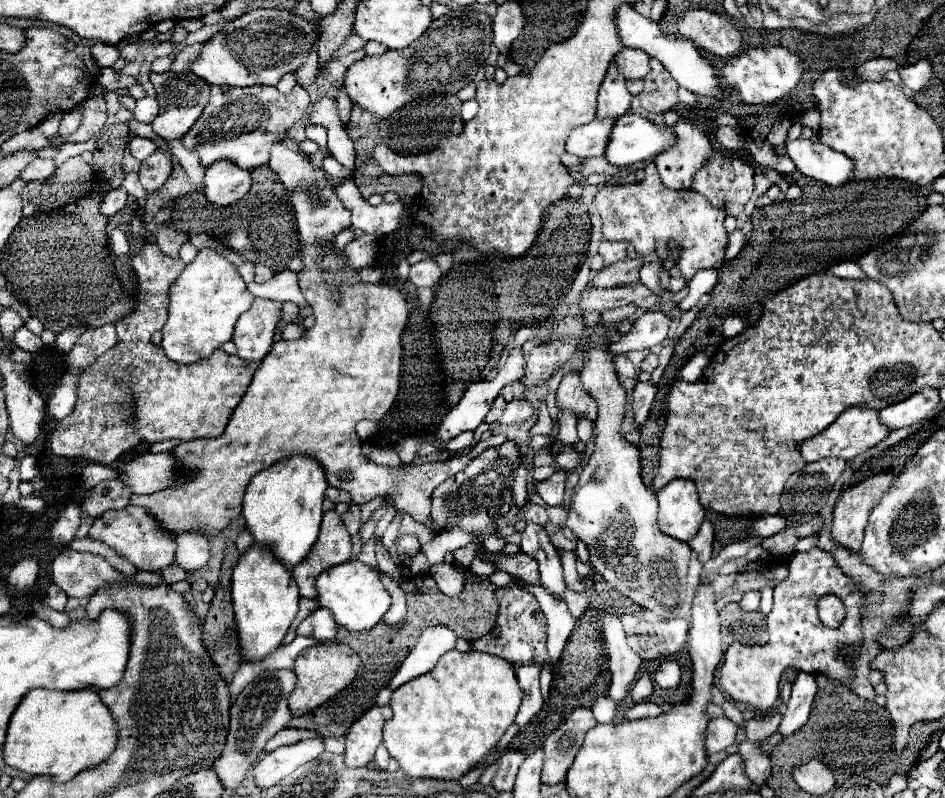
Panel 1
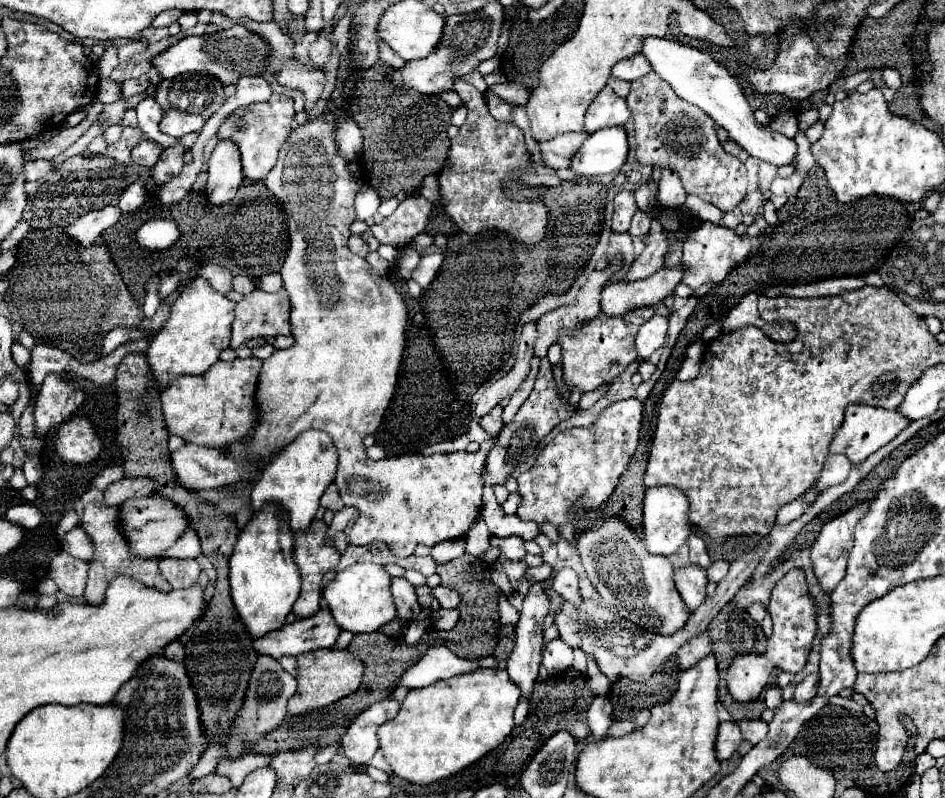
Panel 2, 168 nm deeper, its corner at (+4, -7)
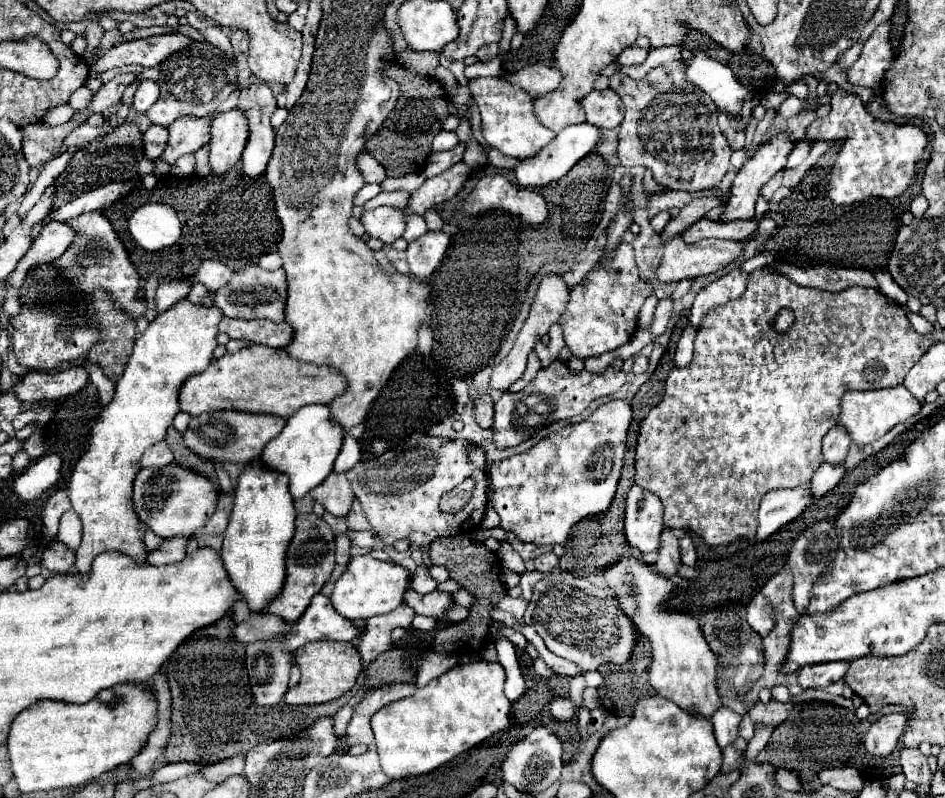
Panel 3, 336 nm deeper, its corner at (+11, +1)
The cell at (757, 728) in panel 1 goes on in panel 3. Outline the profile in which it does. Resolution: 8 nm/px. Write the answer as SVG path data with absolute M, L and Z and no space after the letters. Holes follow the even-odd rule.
M746 713L746 715L742 715L740 727L738 727L738 735L740 735L740 737L744 737L746 741L750 741L750 739L752 739L752 735L754 735L754 721L750 719L750 715L748 715L748 713Z

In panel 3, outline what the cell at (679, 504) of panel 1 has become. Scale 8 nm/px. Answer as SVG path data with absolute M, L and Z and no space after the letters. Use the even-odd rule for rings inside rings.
M632 485L626 497L624 533L630 545L640 553L652 553L660 549L660 535L664 531L664 509L660 499L650 491Z

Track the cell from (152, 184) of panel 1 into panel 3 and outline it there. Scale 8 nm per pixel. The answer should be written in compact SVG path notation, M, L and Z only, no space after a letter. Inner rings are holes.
M184 117L168 127L168 147L160 157L164 163L174 165L174 161L184 153L198 151L210 141L210 121L208 117Z

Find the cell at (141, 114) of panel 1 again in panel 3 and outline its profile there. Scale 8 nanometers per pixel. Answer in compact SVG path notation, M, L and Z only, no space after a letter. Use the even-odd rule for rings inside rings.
M144 79L144 81L140 83L136 95L134 95L134 101L132 101L130 109L136 111L136 113L146 113L146 111L158 101L158 95L160 95L160 91L158 91L156 81Z

